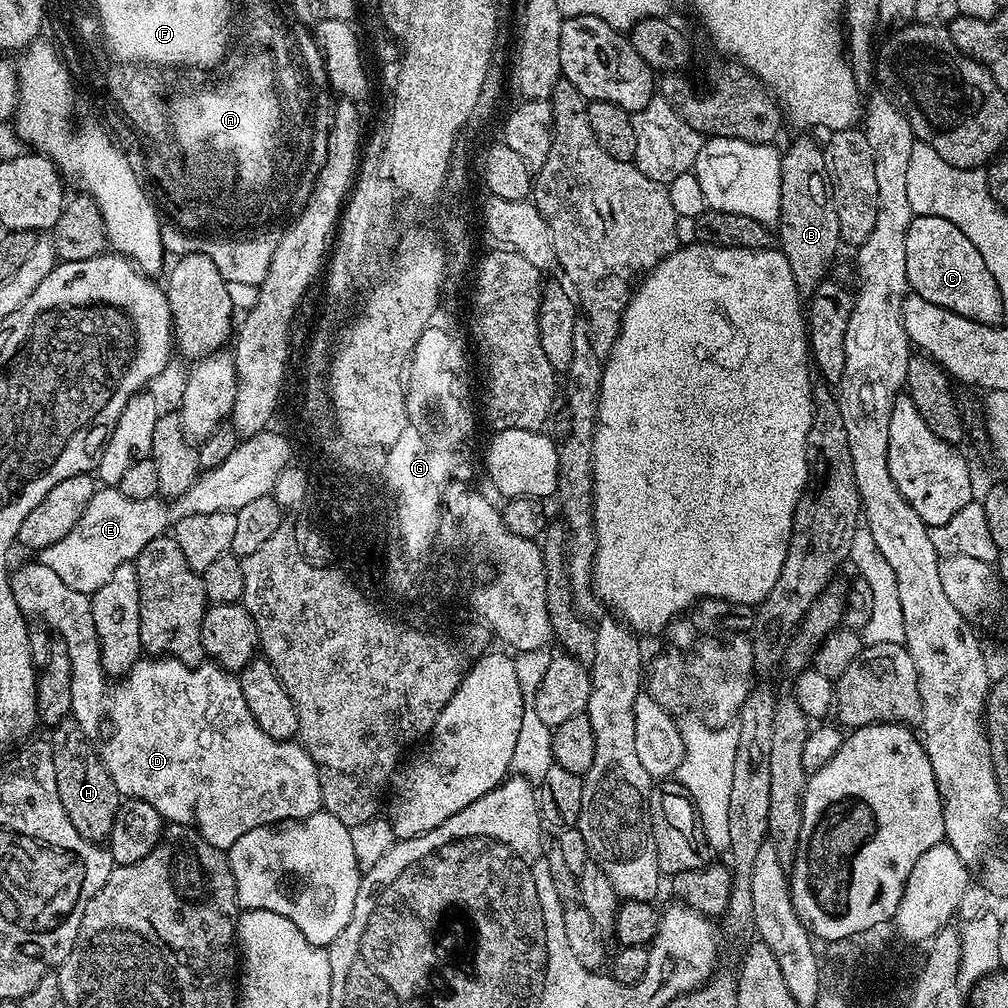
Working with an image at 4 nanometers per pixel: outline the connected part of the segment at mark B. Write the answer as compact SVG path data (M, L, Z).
M800 135L804 136L792 141L786 152L784 150L781 155L781 208L778 244L780 251L790 264L796 288L801 297L810 298L814 290L827 277L827 265L842 241L838 216L836 211L830 207L823 147L818 146L808 137L811 135Z

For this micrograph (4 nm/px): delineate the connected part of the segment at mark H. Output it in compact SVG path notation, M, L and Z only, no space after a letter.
M66 719L55 725L51 732L54 770L62 807L74 824L74 830L78 830L82 838L93 842L107 841L122 803L121 794L114 786L114 778L108 773L98 748L88 741L91 740L89 733L79 722Z

